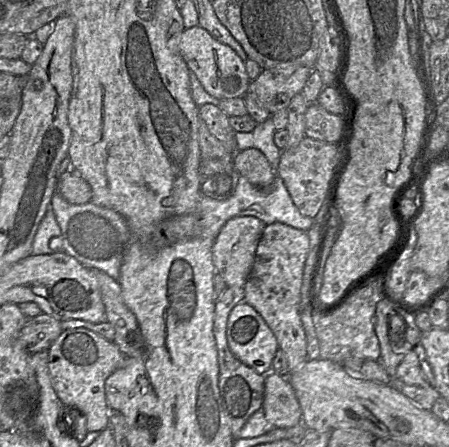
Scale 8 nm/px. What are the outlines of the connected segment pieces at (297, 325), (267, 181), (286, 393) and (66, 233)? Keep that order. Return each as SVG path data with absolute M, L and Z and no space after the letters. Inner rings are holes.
M280 222L266 225L244 285L244 301L262 316L275 335L278 347L286 356L289 373L308 361L306 335L299 314L300 289L308 252L309 236L306 231Z
M248 148L234 154L233 162L240 176L254 187L268 187L274 181L274 173L265 155L258 149Z
M275 372L265 375L262 410L266 420L275 428L303 424L301 408L288 378Z
M58 192L53 194L50 208L61 231L63 252L88 269L101 270L112 279L118 280L124 252L131 240L131 232L125 219L116 211L91 201L82 205L70 204Z

